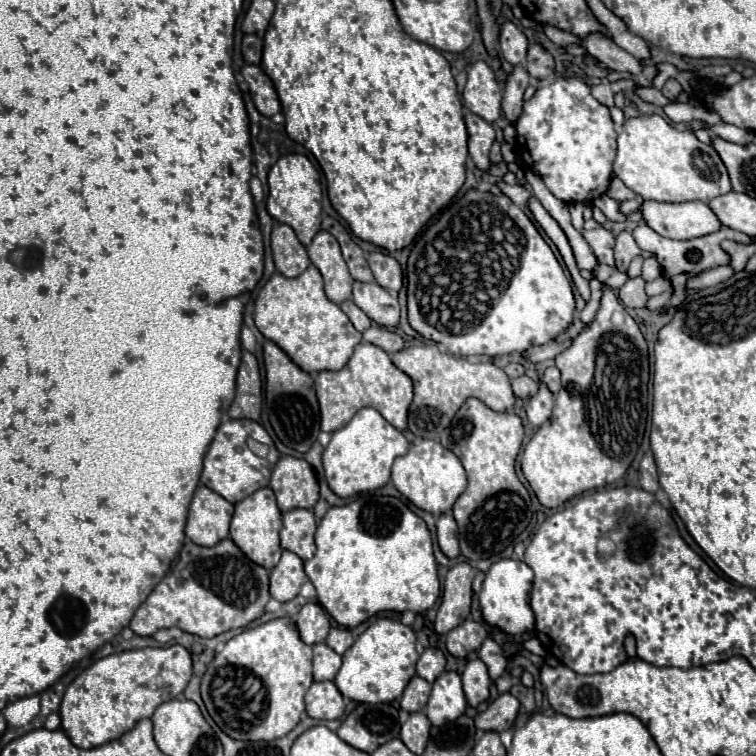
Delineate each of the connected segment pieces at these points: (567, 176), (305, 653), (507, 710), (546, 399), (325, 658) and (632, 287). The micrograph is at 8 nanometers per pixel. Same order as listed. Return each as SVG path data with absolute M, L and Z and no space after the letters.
M558 78L550 86L540 86L538 92L524 102L520 120L516 122L516 150L530 170L534 170L548 190L562 202L592 202L608 190L612 180L612 164L616 158L616 128L606 106L592 98L590 88L580 78Z
M276 618L266 624L246 628L216 652L202 676L202 700L212 720L230 738L250 742L274 740L286 736L298 724L304 714L304 694L312 682L312 648L300 640L292 618Z
M500 694L496 700L490 702L490 706L484 712L478 712L474 716L476 728L480 730L494 730L504 732L514 726L514 720L518 716L518 700L512 694Z
M540 384L538 394L530 398L526 404L526 416L528 416L528 422L534 426L534 430L538 430L544 422L548 422L552 414L552 406L554 406L552 392L544 384Z
M324 642L314 644L312 648L314 648L314 680L316 682L334 680L334 676L340 670L340 664L342 664L340 656Z
M634 278L634 280L628 280L620 290L618 290L618 298L624 306L628 308L642 308L648 300L646 292L644 292L644 280L642 278Z

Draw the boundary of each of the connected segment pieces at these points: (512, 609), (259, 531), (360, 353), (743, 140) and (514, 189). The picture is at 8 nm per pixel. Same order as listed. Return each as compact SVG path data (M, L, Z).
M500 560L490 566L486 572L482 590L480 590L480 608L482 608L482 618L486 624L500 628L502 632L516 636L532 628L534 624L534 614L530 608L530 590L534 582L534 572L528 564L520 560Z
M260 488L236 504L232 524L230 524L230 538L252 562L256 562L266 570L272 570L282 556L282 548L278 542L280 528L282 528L282 514L276 506L274 492L270 488Z
M360 342L342 370L338 372L324 370L312 376L316 382L316 396L320 402L320 418L322 418L320 424L324 432L340 430L342 426L346 426L346 422L350 422L350 418L360 408L366 406L376 408L394 428L398 430L407 428L409 406L412 402L412 380L392 364L390 356L382 348L368 342Z
M716 124L716 126L712 126L712 132L716 136L722 136L724 140L736 142L736 144L750 144L752 138L754 138L754 132L738 128L734 124Z
M498 182L498 188L516 204L516 206L520 206L520 208L524 208L526 204L528 204L528 198L532 196L532 192L530 192L530 188L522 188L522 186L510 186L510 184L506 184L506 182Z

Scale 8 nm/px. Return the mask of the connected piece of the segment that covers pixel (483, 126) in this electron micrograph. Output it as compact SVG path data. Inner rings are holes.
M466 112L464 120L466 120L468 134L470 134L470 140L468 140L470 158L474 160L478 170L488 170L490 168L488 154L490 154L490 148L496 140L494 128L488 122L484 122L482 118L478 118L476 114L472 114L472 112Z

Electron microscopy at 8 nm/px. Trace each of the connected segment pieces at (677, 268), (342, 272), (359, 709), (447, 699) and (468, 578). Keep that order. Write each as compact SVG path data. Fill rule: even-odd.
M640 224L634 232L634 240L636 240L636 244L644 250L644 252L652 252L654 256L656 256L656 260L658 260L658 264L662 266L662 272L664 272L664 276L670 280L670 284L672 284L672 298L670 298L670 308L678 308L684 300L686 300L686 296L688 296L688 288L686 288L686 282L692 278L692 276L700 276L700 274L704 274L706 270L712 270L712 268L716 268L716 266L722 266L722 264L730 264L730 254L728 252L724 252L722 248L720 248L720 242L724 240L724 238L730 238L730 240L734 240L734 242L738 242L738 244L752 244L752 238L750 236L746 236L746 234L742 234L742 232L736 232L736 230L732 230L732 228L728 228L728 226L722 226L720 230L716 230L716 232L712 232L712 234L706 234L706 236L700 236L700 238L692 238L692 240L670 240L670 238L664 238L664 236L660 236L660 234L656 234L652 228L648 228L646 224Z
M320 230L314 236L312 244L308 246L308 256L310 256L310 262L320 270L324 278L326 296L334 304L342 304L344 300L352 298L354 278L350 276L348 266L342 258L340 246L330 232Z
M390 704L356 706L336 734L352 748L372 754L378 746L400 736L398 710Z
M456 672L440 674L432 684L432 694L426 704L426 716L430 722L434 726L444 726L464 714L466 708L468 704L462 692L460 676Z
M468 562L456 564L448 570L444 580L442 604L434 620L436 634L448 634L454 626L460 626L470 616L474 574L476 570Z

